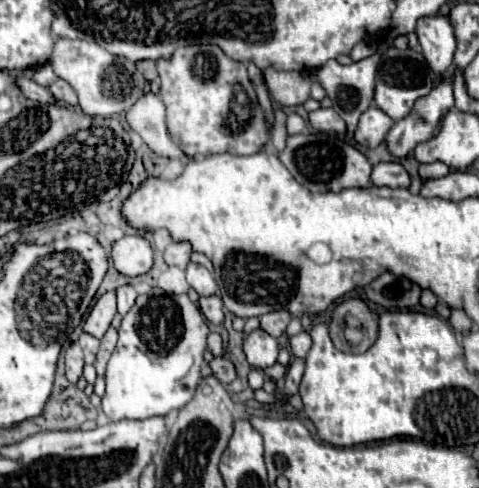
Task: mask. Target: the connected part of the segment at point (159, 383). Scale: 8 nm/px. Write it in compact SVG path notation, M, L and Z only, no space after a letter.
M154 288L138 296L134 308L124 316L118 336L106 370L106 394L102 396L102 410L110 420L168 416L192 400L200 382L208 324L186 294L170 296Z

